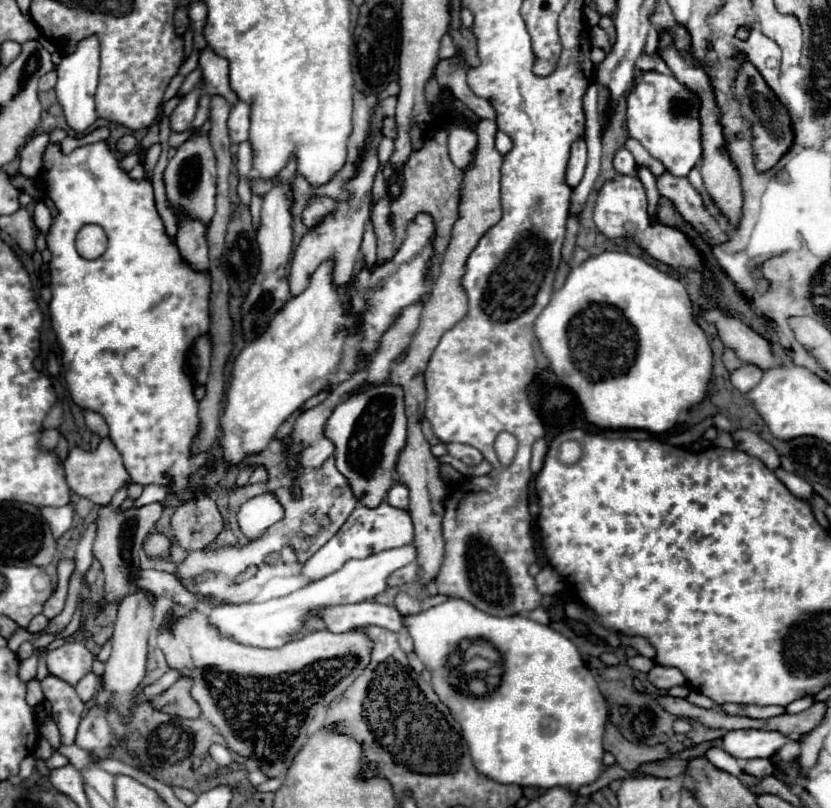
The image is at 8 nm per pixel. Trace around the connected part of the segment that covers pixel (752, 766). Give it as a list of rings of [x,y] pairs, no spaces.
[[[751,759],[751,761],[747,761],[743,765],[743,773],[751,775],[751,777],[757,777],[757,779],[771,775],[773,769],[775,767],[773,767],[773,763],[769,759]]]

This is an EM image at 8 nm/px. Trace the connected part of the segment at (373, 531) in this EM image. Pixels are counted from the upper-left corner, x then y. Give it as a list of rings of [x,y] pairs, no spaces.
[[[381,503],[377,509],[367,509],[359,505],[347,517],[347,523],[343,523],[343,527],[339,529],[339,535],[333,535],[333,539],[329,539],[315,555],[311,555],[311,559],[307,559],[301,575],[311,583],[335,573],[349,559],[365,559],[385,549],[409,545],[411,541],[413,541],[413,523],[409,513],[399,511],[387,503]]]

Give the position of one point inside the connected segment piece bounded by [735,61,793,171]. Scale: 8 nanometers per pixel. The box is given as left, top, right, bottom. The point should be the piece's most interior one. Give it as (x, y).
(772, 135)

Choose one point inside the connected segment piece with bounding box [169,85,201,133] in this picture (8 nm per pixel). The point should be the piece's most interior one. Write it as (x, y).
(180, 120)

